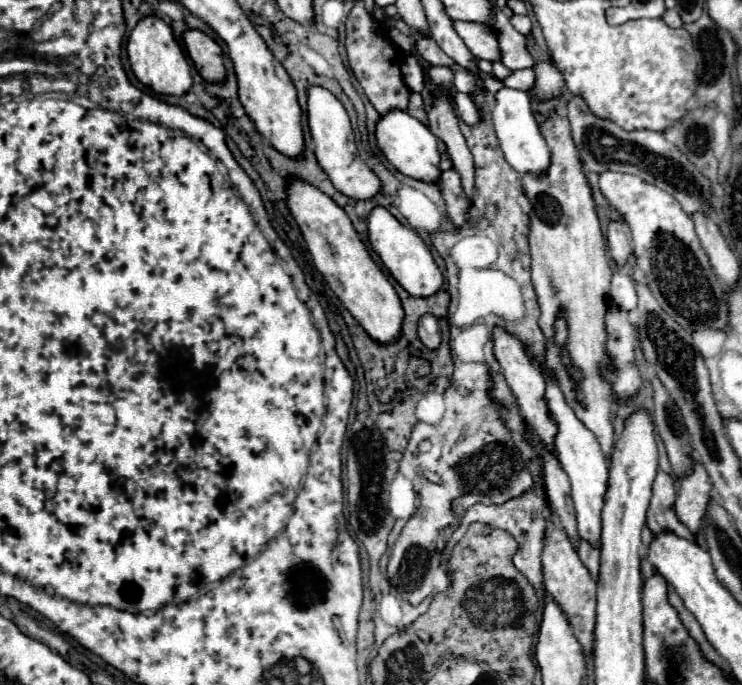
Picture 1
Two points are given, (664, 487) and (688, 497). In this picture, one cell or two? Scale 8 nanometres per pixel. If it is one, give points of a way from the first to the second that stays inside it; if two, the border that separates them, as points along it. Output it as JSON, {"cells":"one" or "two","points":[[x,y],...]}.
{"cells":"two","points":[[677,481],[678,492],[677,499],[675,502],[675,510],[678,519],[682,523],[684,523],[684,525],[687,525],[693,534],[698,535]]}

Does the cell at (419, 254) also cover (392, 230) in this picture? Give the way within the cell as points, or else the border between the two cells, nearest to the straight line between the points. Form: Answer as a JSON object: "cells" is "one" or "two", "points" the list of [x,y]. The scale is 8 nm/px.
{"cells":"one","points":[[405,243]]}

